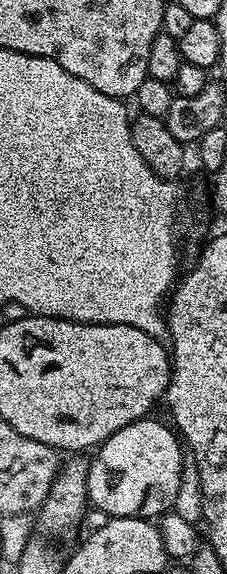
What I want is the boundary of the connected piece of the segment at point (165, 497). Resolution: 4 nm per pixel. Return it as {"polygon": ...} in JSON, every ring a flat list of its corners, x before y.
{"polygon":[[155,417,138,419,125,425,125,429,117,429,117,433,99,444,94,452,95,459,90,460,87,478,87,497,94,510,96,507,104,511,104,516,117,519,134,515,150,520,172,510,181,484,185,451,180,436,168,427,158,423]]}

